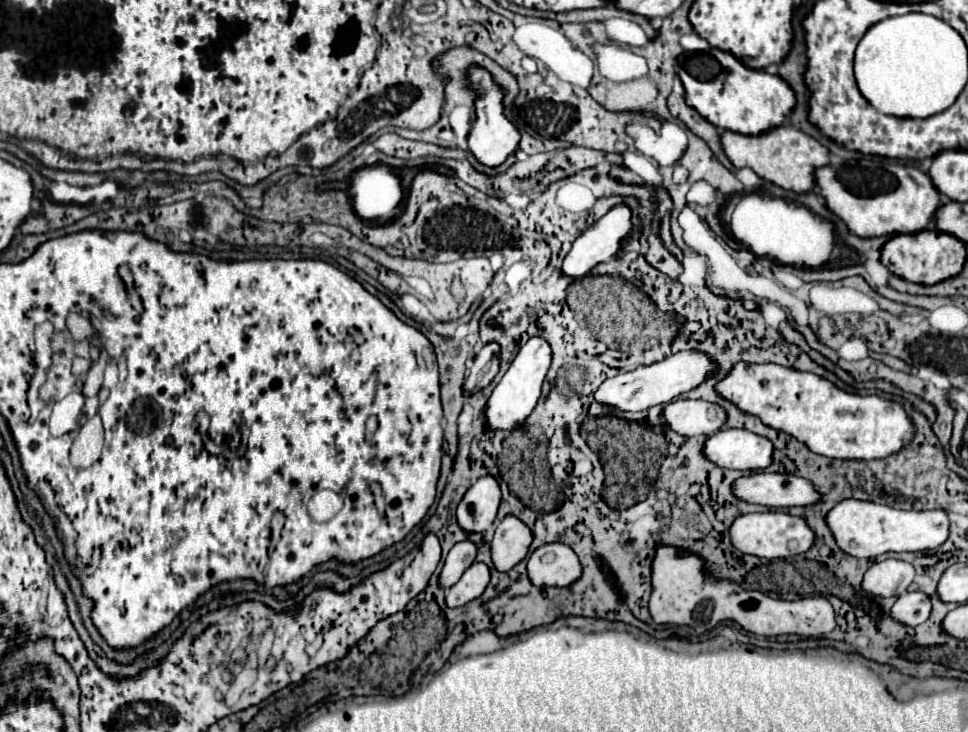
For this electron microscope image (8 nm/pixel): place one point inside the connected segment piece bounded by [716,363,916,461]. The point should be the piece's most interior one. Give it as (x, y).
(834, 423)

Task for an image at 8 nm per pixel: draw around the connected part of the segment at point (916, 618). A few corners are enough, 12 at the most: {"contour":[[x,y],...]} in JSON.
{"contour":[[922,591],[902,593],[892,617],[904,625],[920,625],[932,613]]}

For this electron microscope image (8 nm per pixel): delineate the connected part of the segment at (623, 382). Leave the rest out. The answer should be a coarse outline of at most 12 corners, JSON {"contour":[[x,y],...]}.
{"contour":[[680,351],[606,379],[596,401],[646,411],[718,373],[704,351]]}

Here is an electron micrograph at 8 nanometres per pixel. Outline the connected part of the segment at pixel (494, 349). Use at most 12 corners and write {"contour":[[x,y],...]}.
{"contour":[[498,345],[476,355],[464,393],[484,389],[498,373]]}

